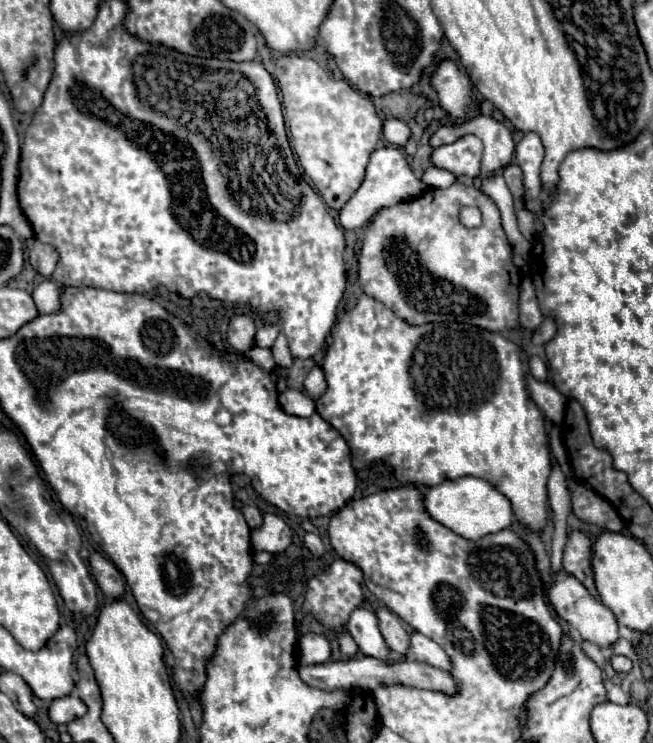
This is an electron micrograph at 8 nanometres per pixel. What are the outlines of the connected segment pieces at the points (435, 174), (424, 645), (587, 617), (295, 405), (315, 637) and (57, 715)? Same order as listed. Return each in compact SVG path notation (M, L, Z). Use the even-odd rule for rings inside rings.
M433 166L425 170L425 174L423 174L421 180L423 180L427 186L431 186L431 188L449 188L451 184L457 182L457 178L455 178L451 172L441 170L441 168L433 168Z
M419 632L409 634L409 650L407 650L405 656L411 662L425 662L425 664L431 664L431 666L441 668L441 670L451 668L443 648L439 644L435 644L431 638L427 638Z
M561 570L561 572L551 574L551 578L549 578L549 602L561 620L569 622L575 630L579 630L583 640L595 642L597 646L609 646L619 638L613 612L607 606L603 606L599 600L595 600L587 592L587 588L569 572Z
M285 390L279 394L279 404L287 414L293 416L311 416L315 412L315 402L305 396L301 390Z
M305 634L299 638L299 662L321 664L327 662L329 656L331 656L331 640L325 634ZM301 642L303 642L303 650L301 650Z
M77 694L57 698L49 706L49 718L55 724L69 724L71 720L81 718L85 712L87 712L87 706Z

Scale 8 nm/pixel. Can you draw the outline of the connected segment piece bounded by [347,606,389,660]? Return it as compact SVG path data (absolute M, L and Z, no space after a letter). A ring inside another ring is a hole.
M355 608L349 616L347 622L347 630L353 636L353 640L357 642L359 650L367 656L375 656L381 660L387 660L389 656L389 648L379 632L379 624L377 624L377 616L371 610L365 608Z

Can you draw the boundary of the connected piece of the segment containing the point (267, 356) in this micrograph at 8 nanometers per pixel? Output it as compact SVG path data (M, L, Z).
M253 346L253 348L246 354L246 357L264 370L270 371L276 366L270 348L260 348L258 346Z

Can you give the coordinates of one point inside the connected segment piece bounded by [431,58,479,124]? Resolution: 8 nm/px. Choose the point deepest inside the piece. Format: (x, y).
(452, 84)

